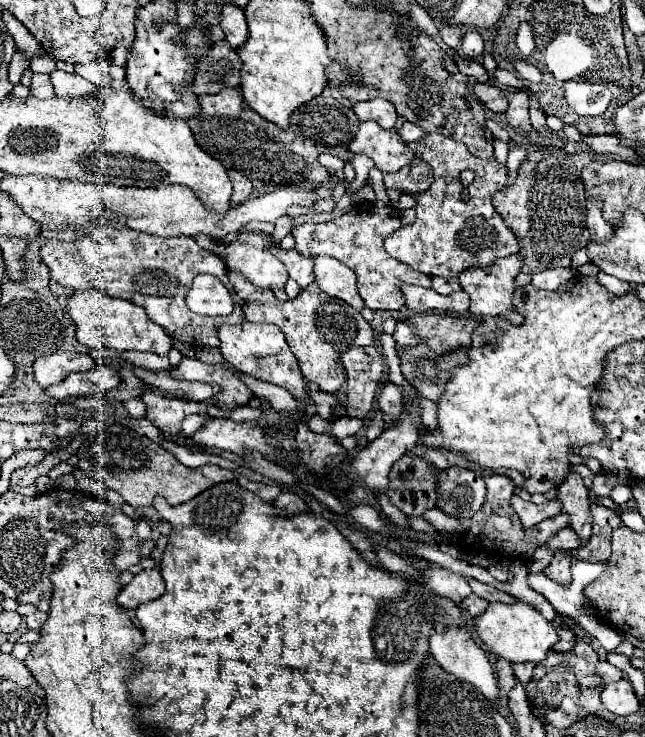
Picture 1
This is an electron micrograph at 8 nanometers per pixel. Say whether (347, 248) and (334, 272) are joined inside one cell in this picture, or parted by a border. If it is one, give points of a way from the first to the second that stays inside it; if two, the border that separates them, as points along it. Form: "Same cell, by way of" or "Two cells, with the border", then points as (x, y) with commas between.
Two cells, with the border (315, 258), (319, 256), (333, 257), (340, 261), (341, 264), (352, 269), (357, 275), (358, 291), (366, 307)

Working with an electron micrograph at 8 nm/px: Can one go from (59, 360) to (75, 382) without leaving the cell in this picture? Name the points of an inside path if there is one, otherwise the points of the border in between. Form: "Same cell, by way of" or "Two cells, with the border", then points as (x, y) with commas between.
Two cells, with the border (43, 388), (60, 383), (70, 373), (89, 371), (98, 363)

